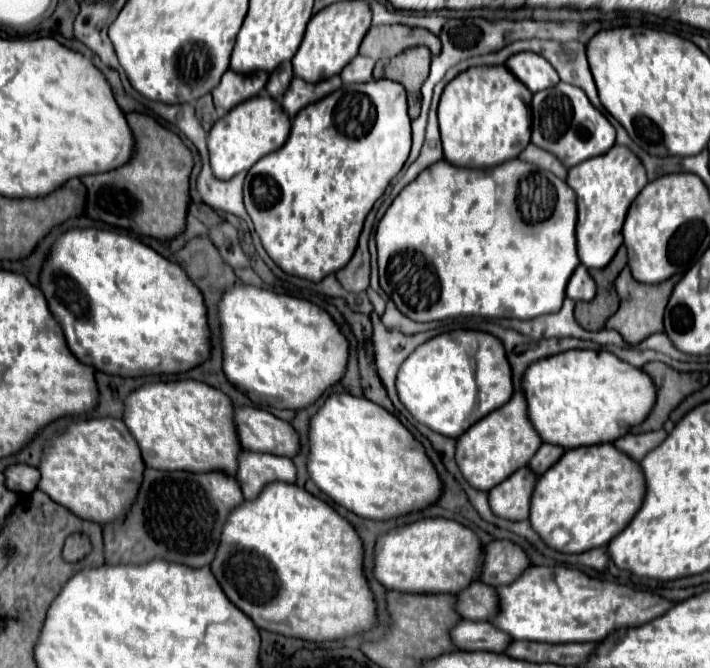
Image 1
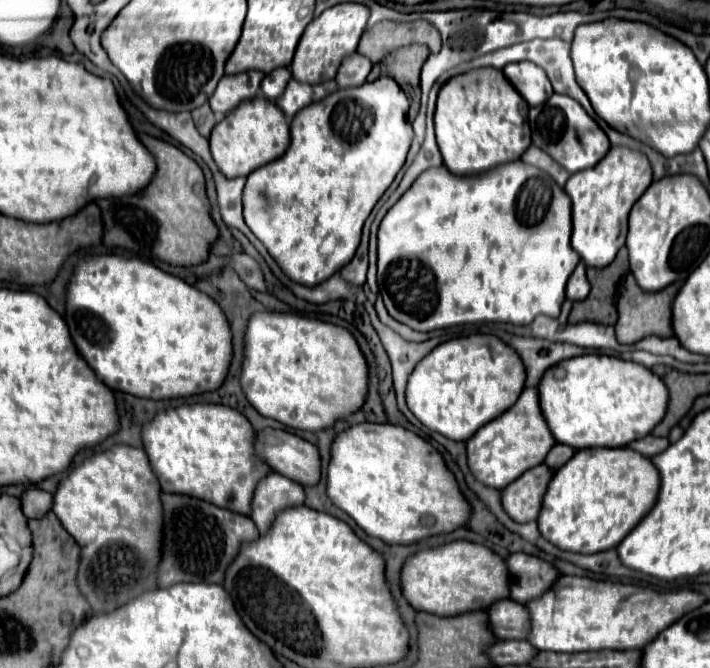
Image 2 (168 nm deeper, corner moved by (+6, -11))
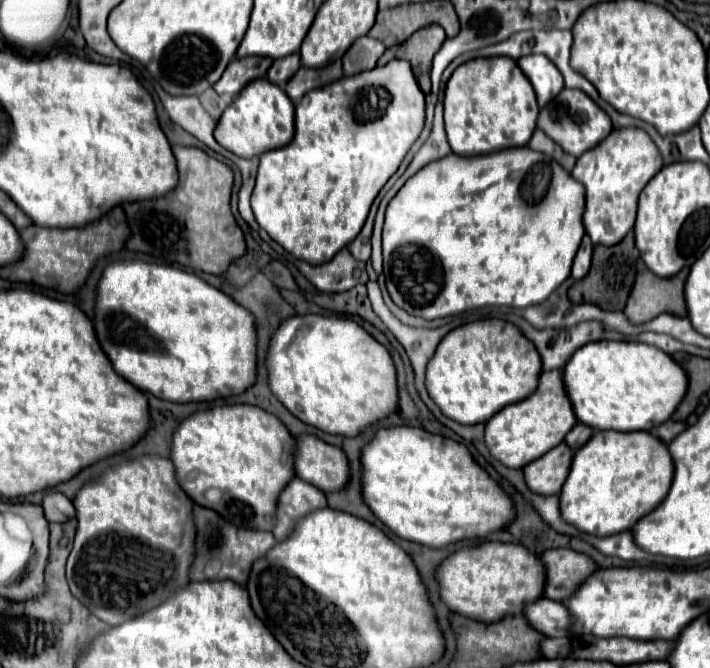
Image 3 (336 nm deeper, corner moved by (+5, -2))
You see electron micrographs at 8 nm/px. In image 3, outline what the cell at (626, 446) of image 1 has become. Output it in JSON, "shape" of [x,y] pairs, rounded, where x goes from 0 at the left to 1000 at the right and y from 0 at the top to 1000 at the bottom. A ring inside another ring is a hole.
{"shape":[[[942,627],[942,630],[937,630],[934,636],[923,639],[923,645],[917,645],[917,648],[920,648],[920,651],[925,651],[928,657],[934,657],[937,663],[945,663],[945,657],[951,657],[951,651],[956,651],[956,648],[959,648],[959,645],[965,645],[965,642],[968,642],[968,633]]]}

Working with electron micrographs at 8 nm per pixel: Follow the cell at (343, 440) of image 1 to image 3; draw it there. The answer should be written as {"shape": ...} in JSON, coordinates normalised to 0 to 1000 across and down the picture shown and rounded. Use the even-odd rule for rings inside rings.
{"shape":[[[587,639],[537,642],[528,657],[514,666],[508,690],[514,753],[565,807],[621,822],[652,807],[686,804],[703,792],[711,792],[725,777],[723,747],[677,696],[669,693],[661,672],[638,657],[610,651]]]}

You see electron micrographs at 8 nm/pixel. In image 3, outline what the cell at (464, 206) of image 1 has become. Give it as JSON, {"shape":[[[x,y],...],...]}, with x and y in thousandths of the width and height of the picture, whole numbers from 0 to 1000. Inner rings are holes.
{"shape":[[[745,220],[672,235],[635,229],[590,253],[548,301],[539,337],[539,409],[551,448],[596,478],[683,457],[742,460],[768,451],[801,415],[821,352],[821,277],[810,274],[782,238]]]}

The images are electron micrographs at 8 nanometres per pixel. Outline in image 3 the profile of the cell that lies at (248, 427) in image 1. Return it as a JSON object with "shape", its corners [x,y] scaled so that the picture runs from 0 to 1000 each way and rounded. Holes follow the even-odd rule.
{"shape":[[[441,651],[418,657],[415,708],[421,717],[444,726],[446,732],[483,735],[492,723],[492,687],[483,672],[463,666]]]}

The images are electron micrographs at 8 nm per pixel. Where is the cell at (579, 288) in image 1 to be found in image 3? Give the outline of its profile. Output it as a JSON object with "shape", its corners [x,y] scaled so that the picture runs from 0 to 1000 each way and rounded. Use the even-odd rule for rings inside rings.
{"shape":[[[824,352],[821,361],[818,361],[818,370],[815,370],[813,382],[810,382],[810,391],[807,391],[807,406],[804,406],[807,418],[818,418],[818,415],[827,412],[830,397],[832,397],[832,376],[835,376],[835,364]]]}

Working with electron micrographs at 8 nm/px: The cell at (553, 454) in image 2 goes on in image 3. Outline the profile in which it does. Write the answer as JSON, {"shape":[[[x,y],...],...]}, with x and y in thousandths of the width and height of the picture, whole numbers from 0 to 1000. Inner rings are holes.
{"shape":[[[815,633],[799,648],[799,654],[796,654],[796,663],[807,672],[807,675],[813,675],[815,669],[821,669],[827,660],[830,660],[830,654],[835,651],[835,645],[832,645],[832,639],[815,639]]]}

